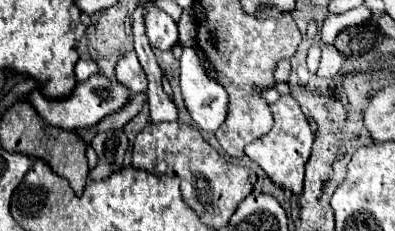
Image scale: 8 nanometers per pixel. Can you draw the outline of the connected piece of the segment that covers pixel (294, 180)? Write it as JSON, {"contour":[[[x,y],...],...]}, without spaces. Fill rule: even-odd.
{"contour":[[[281,96],[279,102],[271,104],[271,112],[275,118],[273,128],[261,136],[257,142],[249,144],[245,148],[245,154],[257,162],[265,174],[279,186],[283,186],[285,190],[291,190],[293,194],[301,194],[303,192],[303,176],[305,176],[305,162],[309,160],[311,154],[311,144],[313,144],[313,132],[297,104],[295,98],[291,96]]]}

